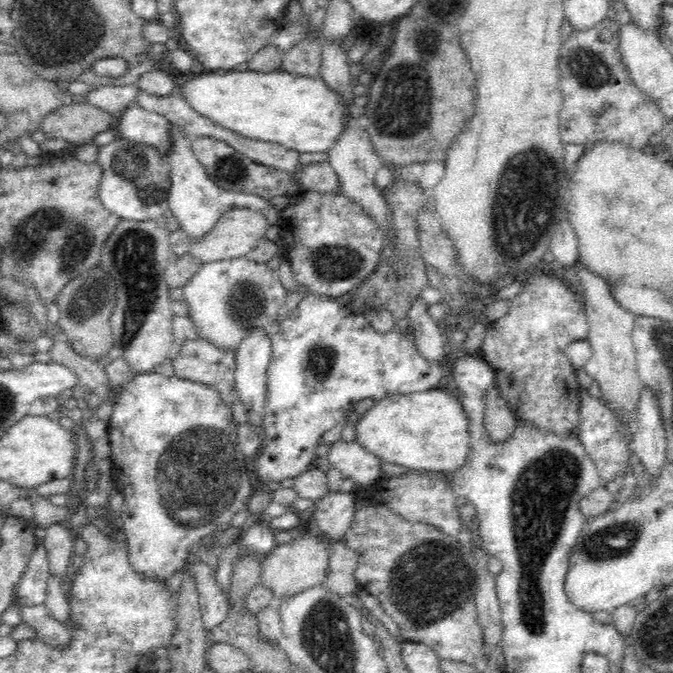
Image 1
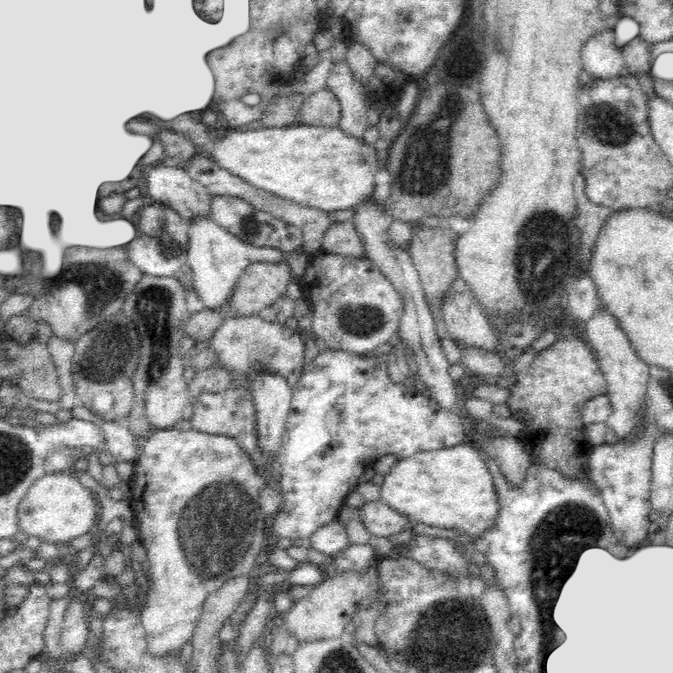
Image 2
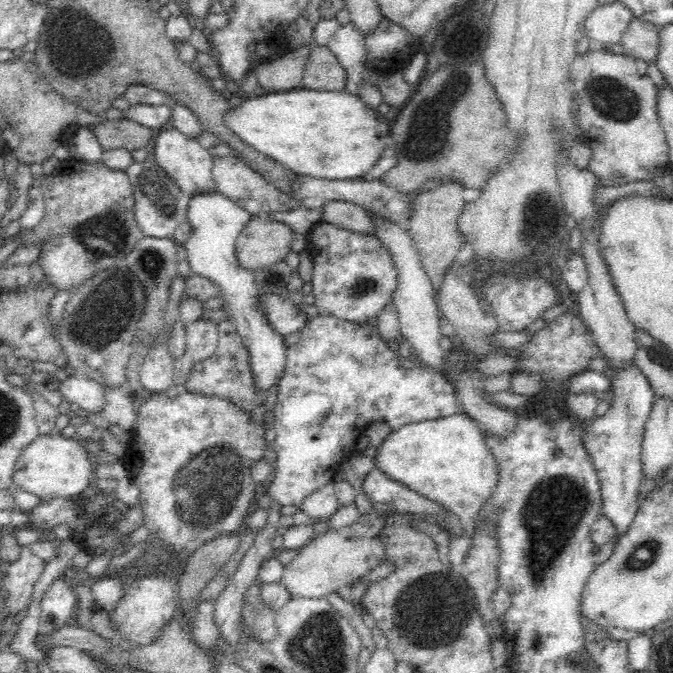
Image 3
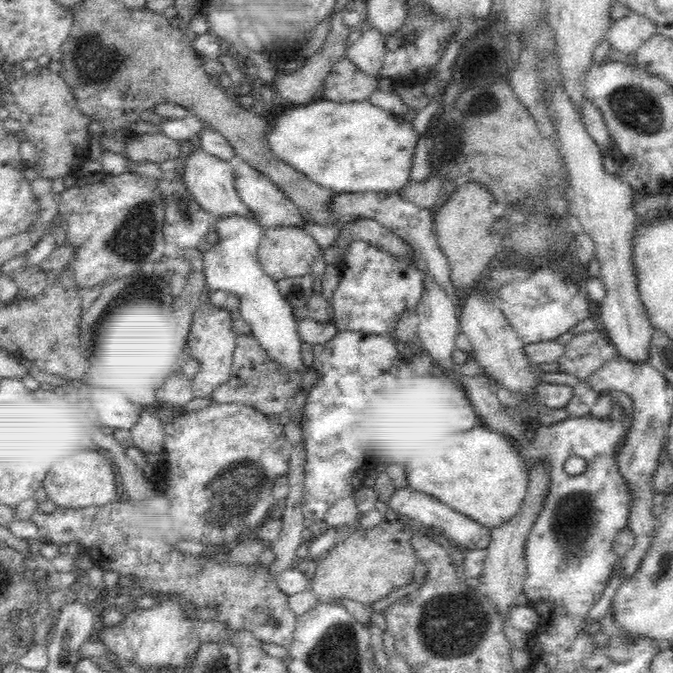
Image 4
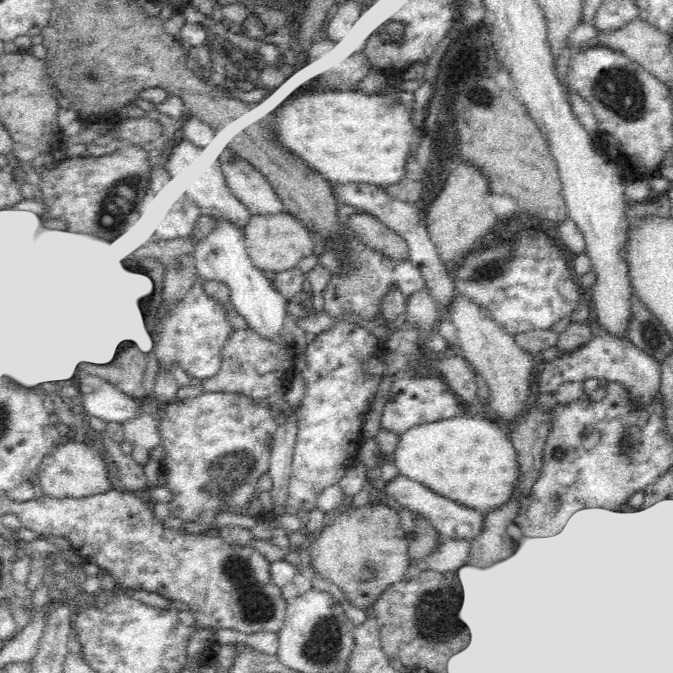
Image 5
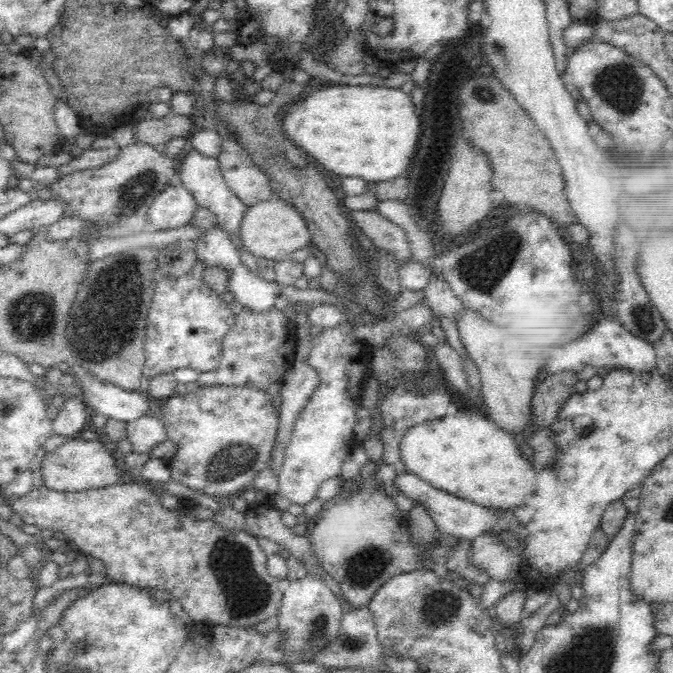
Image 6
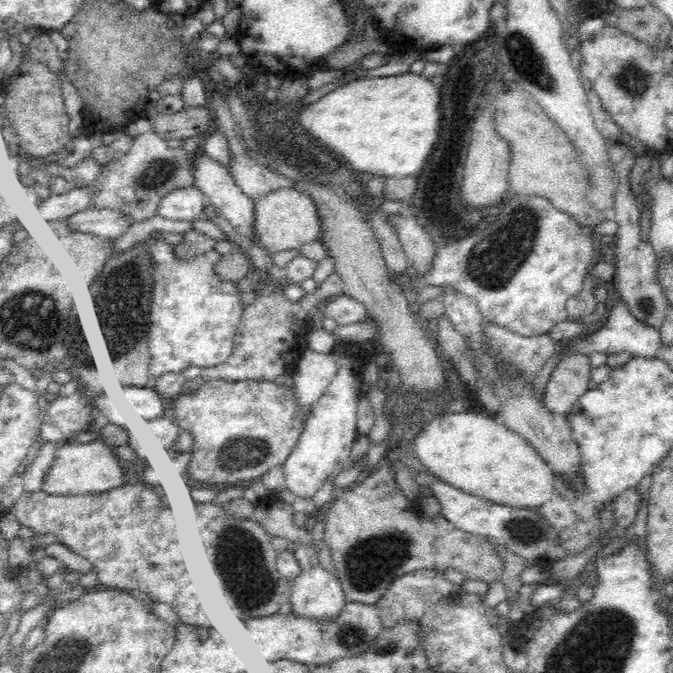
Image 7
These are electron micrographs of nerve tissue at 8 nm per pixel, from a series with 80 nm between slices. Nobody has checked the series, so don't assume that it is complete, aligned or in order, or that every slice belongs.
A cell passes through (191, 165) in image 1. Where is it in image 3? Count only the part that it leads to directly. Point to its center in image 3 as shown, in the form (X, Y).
(216, 222)

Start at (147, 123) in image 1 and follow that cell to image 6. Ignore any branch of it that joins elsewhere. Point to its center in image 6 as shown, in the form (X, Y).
(200, 174)

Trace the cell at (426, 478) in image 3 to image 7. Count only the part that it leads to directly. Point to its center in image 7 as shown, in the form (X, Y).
(469, 451)

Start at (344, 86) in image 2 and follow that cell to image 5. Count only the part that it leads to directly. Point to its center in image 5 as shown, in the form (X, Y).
(341, 28)

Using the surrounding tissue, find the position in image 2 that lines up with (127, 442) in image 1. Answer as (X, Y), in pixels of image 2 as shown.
(143, 499)

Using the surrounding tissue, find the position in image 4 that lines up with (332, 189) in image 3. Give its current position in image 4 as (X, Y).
(352, 203)

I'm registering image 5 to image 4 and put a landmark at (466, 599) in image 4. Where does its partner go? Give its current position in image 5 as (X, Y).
(453, 590)

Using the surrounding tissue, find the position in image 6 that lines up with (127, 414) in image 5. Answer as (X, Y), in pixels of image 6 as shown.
(122, 409)

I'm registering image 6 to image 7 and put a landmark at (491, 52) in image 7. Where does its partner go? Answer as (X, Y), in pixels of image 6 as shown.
(476, 60)

